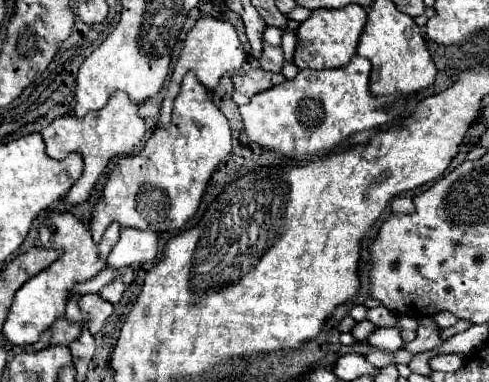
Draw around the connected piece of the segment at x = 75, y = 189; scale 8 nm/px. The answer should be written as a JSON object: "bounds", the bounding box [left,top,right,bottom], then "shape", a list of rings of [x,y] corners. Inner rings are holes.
{"bounds":[42,92,144,204],"shape":[[[116,92],[102,110],[90,112],[84,118],[76,118],[72,114],[64,114],[64,116],[56,118],[52,124],[42,128],[42,138],[46,142],[46,152],[50,158],[66,158],[74,150],[82,152],[84,172],[64,198],[68,204],[80,204],[90,198],[94,184],[98,182],[100,174],[104,172],[104,168],[108,166],[112,156],[134,154],[136,146],[144,138],[144,120],[138,114],[138,104],[134,104],[126,96],[126,92]],[[62,120],[70,120],[70,124],[62,122]],[[62,128],[70,128],[70,130],[62,130]]]}

